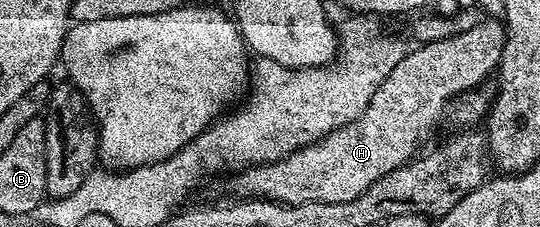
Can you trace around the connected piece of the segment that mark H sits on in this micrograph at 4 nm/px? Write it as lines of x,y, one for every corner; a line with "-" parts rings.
476,20
469,31
454,33
440,41
429,41
416,44
415,50
404,52
401,63
389,71
389,75
373,91
373,99
369,99
369,107
353,123
325,135
320,141
314,141
303,149
298,149
280,161
272,161
266,165
253,165
236,172
231,181
231,189
239,199
262,199
278,201
281,205
297,203
349,203
349,199
357,199
363,191
373,187
381,175
389,175
389,171
397,171
397,167
407,164
424,148
423,144
435,133
439,120
443,117
443,108
450,106
462,93
470,89
478,89
484,84
487,76
494,74
499,68
499,60
507,42
507,30
504,22

